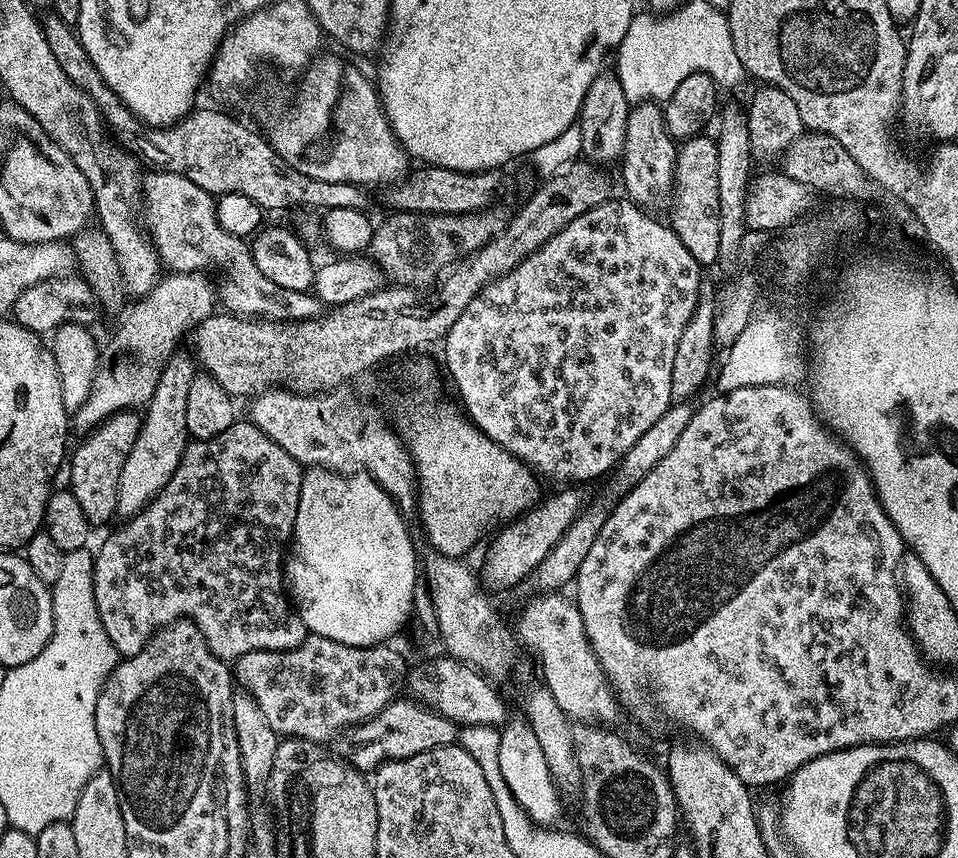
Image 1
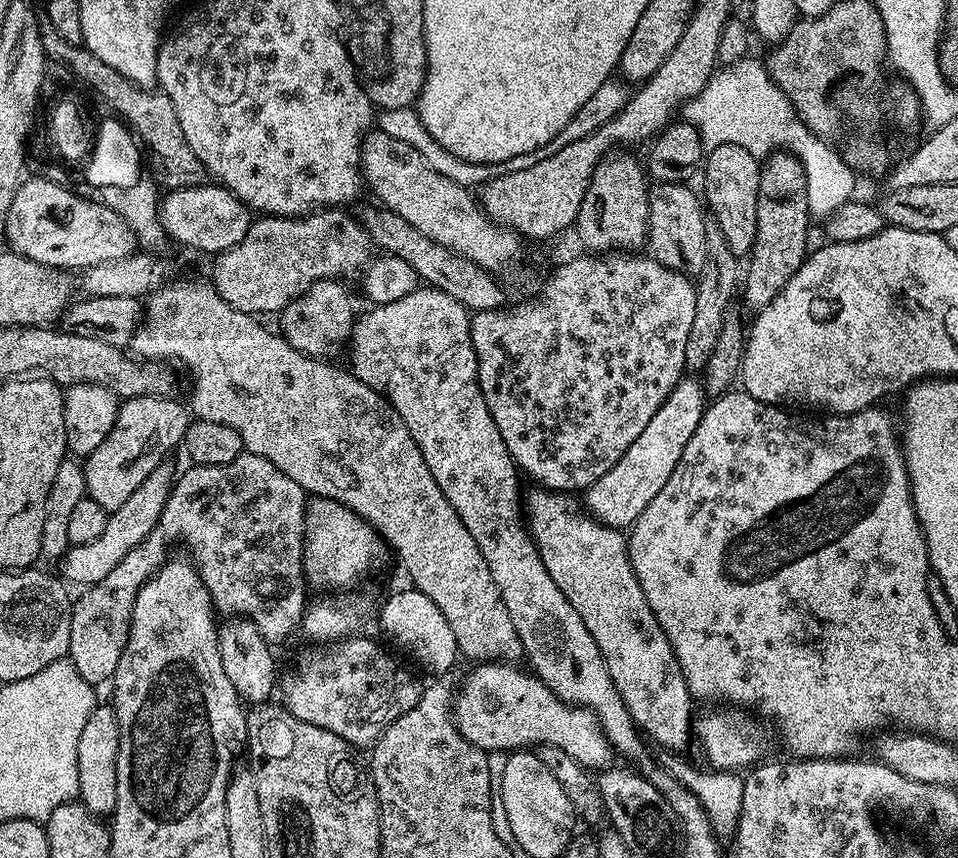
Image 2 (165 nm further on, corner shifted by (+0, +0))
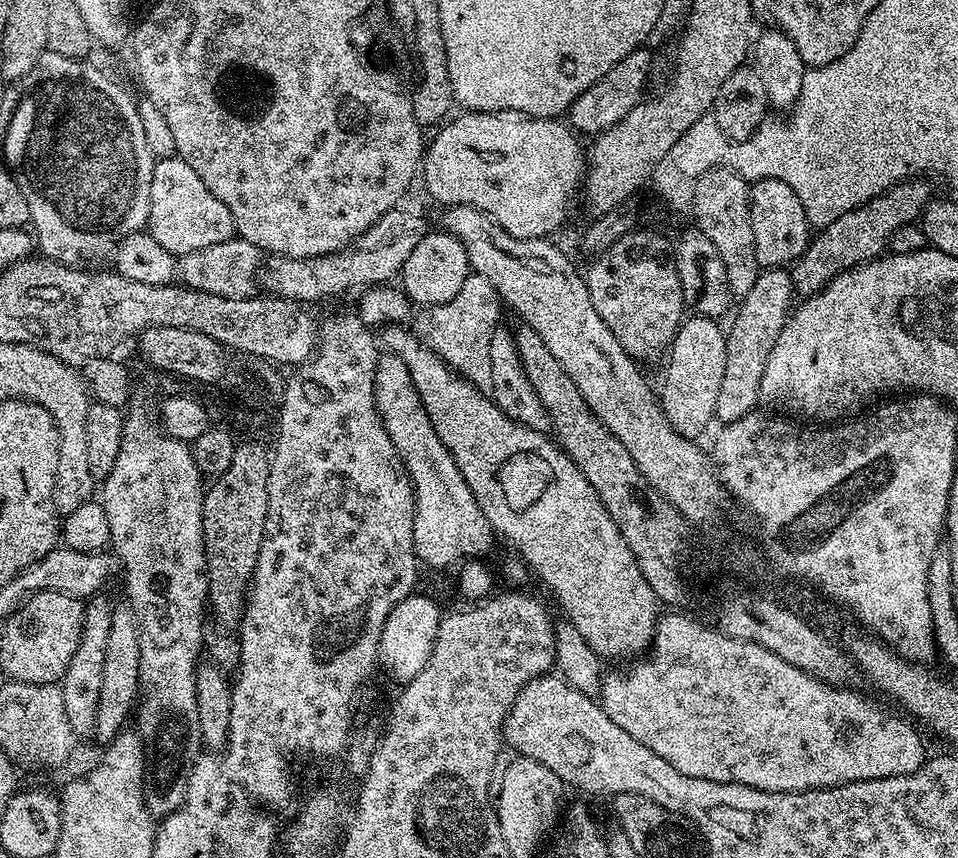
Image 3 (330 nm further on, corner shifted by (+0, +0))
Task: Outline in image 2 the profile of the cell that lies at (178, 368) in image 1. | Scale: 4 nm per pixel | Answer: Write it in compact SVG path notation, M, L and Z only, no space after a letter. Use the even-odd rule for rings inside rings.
M159 464L150 474L150 478L146 478L146 482L142 482L142 486L138 486L138 490L134 490L134 494L130 494L130 498L126 498L126 502L122 502L118 510L111 512L106 522L106 530L102 530L102 534L94 538L94 542L69 547L67 554L58 564L61 572L59 575L69 585L87 586L102 582L102 578L106 578L106 574L110 574L110 570L114 570L114 566L118 566L118 562L122 562L122 558L126 558L126 554L130 554L130 550L134 550L134 546L142 543L150 534L150 530L154 530L174 483L170 464Z

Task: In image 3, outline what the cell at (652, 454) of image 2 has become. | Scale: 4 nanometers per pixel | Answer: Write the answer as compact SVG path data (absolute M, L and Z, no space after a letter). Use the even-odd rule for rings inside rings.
M689 315L676 331L672 347L667 353L668 369L664 372L664 385L658 388L660 405L664 407L670 426L683 436L700 438L704 427L713 423L718 402L718 390L722 386L722 373L726 371L725 329L719 328L710 316Z

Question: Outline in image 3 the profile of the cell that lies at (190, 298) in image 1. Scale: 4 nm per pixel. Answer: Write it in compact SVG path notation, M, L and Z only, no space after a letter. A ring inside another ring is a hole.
M404 206L391 208L374 226L367 228L361 236L356 237L348 247L341 252L335 252L329 256L315 256L314 258L290 258L289 256L269 255L263 261L258 273L259 283L265 293L273 296L281 296L287 300L324 300L327 296L340 296L343 292L348 292L351 288L363 289L365 286L387 285L395 281L401 275L406 260L413 253L414 248L430 231L429 225L424 225L424 220L416 212L407 212Z

